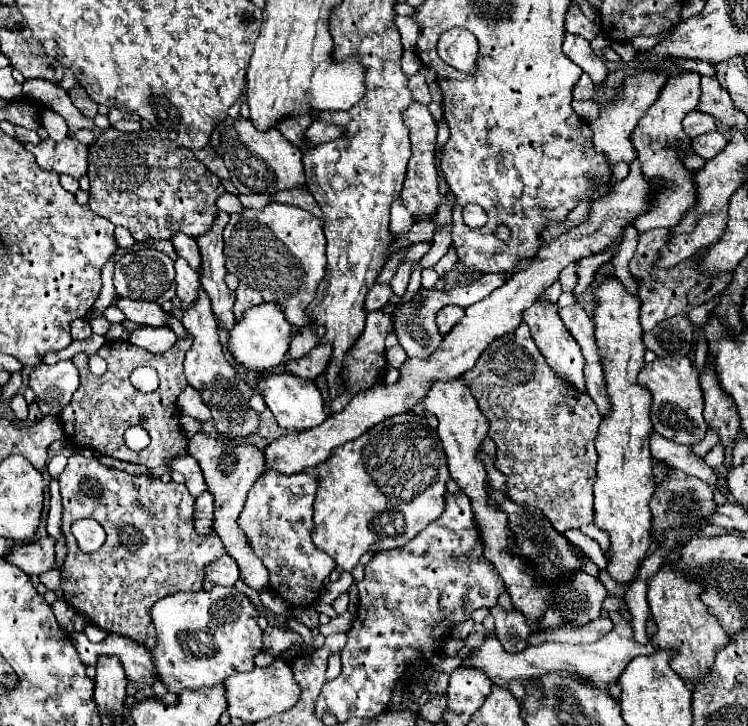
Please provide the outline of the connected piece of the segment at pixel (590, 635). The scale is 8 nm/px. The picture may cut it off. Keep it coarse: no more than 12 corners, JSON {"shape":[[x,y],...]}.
{"shape":[[610,618],[578,627],[533,634],[527,642],[536,646],[549,641],[592,643],[608,634]]}

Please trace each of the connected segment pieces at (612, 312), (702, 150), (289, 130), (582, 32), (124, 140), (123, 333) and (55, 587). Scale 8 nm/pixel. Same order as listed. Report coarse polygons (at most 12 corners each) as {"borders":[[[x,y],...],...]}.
{"borders":[[[594,290],[610,412],[598,436],[594,524],[608,574],[632,582],[650,548],[650,392],[640,300]],[[720,132],[692,138],[692,150],[704,160],[714,158],[728,144]],[[308,114],[286,118],[278,124],[282,136],[296,148],[306,150],[304,132],[312,124]],[[576,4],[566,14],[566,32],[586,40],[598,36],[598,28]],[[108,128],[90,208],[140,244],[206,234],[226,194],[192,150]],[[112,324],[108,340],[128,340],[124,324]],[[60,570],[40,574],[40,580],[58,600],[62,596]]]}

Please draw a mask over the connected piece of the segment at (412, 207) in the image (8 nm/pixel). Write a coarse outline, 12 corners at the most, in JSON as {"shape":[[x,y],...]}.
{"shape":[[424,104],[404,110],[412,158],[400,198],[418,220],[438,208],[436,122]]}

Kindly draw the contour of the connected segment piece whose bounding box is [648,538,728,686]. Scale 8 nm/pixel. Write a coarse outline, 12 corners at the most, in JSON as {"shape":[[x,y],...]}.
{"shape":[[680,548],[648,580],[670,666],[688,686],[706,678],[728,642],[700,600],[704,586],[670,568]]}

